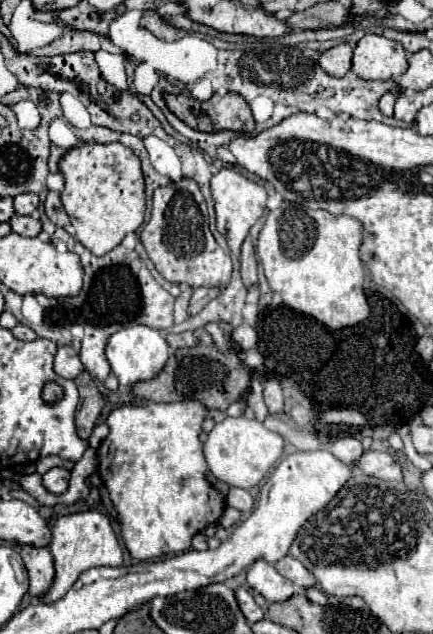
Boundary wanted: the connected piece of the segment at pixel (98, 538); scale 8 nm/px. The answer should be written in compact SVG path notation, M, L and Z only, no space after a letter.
M97 510L61 516L61 518L57 518L51 532L53 532L53 538L51 538L49 550L55 560L55 578L53 578L53 584L49 586L49 590L39 596L39 602L43 602L43 604L53 604L59 598L63 598L67 594L67 590L77 582L77 578L83 570L89 570L93 566L121 566L123 564L123 549L117 542L111 522L107 516L103 516Z

